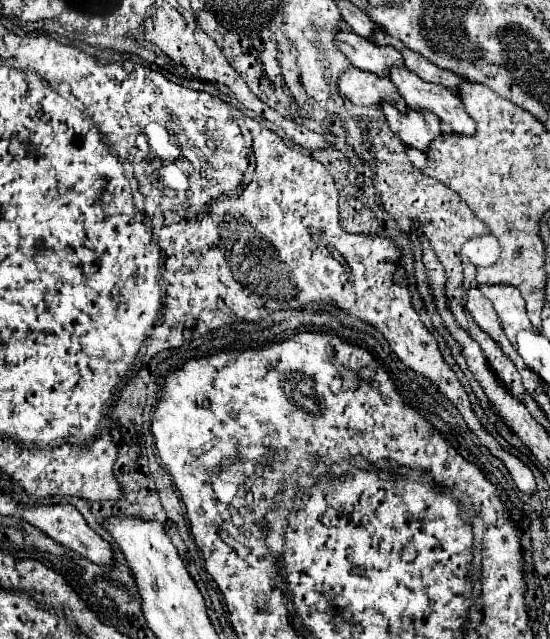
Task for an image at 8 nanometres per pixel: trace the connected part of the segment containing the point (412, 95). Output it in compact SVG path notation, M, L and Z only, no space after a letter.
M392 66L388 78L398 88L410 108L424 108L448 124L456 134L474 134L474 122L468 118L458 94L440 84L430 84L418 78L404 66Z

